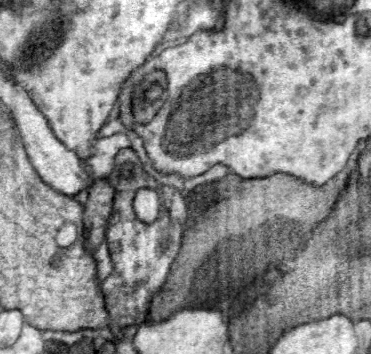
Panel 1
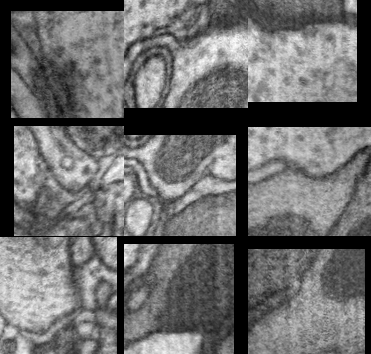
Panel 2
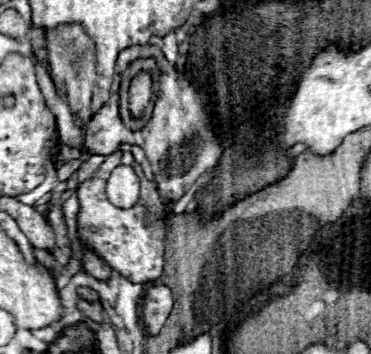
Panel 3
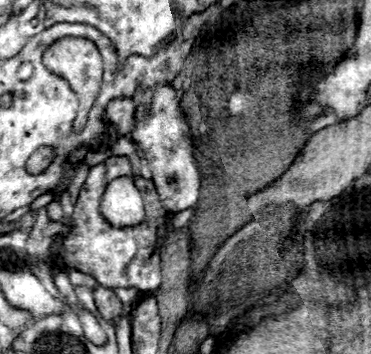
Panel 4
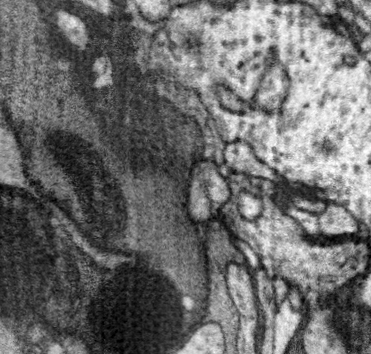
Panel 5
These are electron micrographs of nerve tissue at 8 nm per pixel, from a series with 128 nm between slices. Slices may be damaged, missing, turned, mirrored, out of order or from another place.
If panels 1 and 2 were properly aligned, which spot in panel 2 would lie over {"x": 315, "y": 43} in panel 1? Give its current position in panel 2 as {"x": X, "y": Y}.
{"x": 298, "y": 32}

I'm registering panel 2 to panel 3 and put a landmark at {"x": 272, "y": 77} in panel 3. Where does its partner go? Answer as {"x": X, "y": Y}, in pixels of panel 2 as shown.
{"x": 259, "y": 53}

